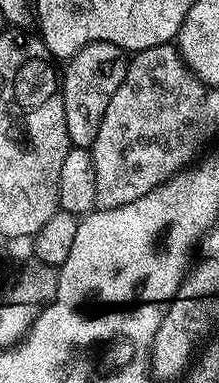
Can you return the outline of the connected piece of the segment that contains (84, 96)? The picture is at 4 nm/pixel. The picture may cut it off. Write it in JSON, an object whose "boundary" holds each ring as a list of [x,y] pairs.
{"boundary":[[[89,43],[77,51],[67,62],[67,70],[61,73],[61,88],[65,103],[65,123],[69,127],[69,139],[76,149],[90,149],[97,139],[97,127],[105,119],[109,99],[113,99],[117,87],[125,79],[128,54],[113,43]]]}

